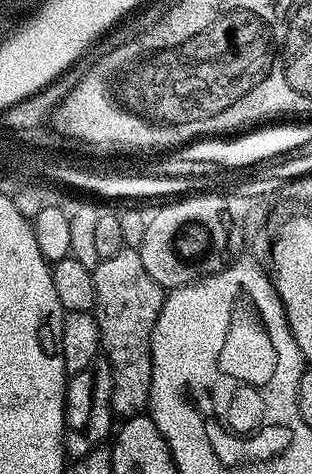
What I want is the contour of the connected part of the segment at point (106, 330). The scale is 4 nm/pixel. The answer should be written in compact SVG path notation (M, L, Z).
M125 249L114 253L114 257L106 257L96 264L92 276L94 277L94 289L96 290L96 305L94 314L98 325L100 326L100 345L103 354L106 356L110 366L112 366L112 409L117 416L131 417L134 415L142 415L148 411L148 398L150 397L150 385L152 384L152 334L154 333L154 325L158 321L158 317L164 308L164 300L166 298L165 288L158 285L158 281L154 281L154 277L150 277L150 273L146 273L146 265L142 265L142 257L139 250Z

